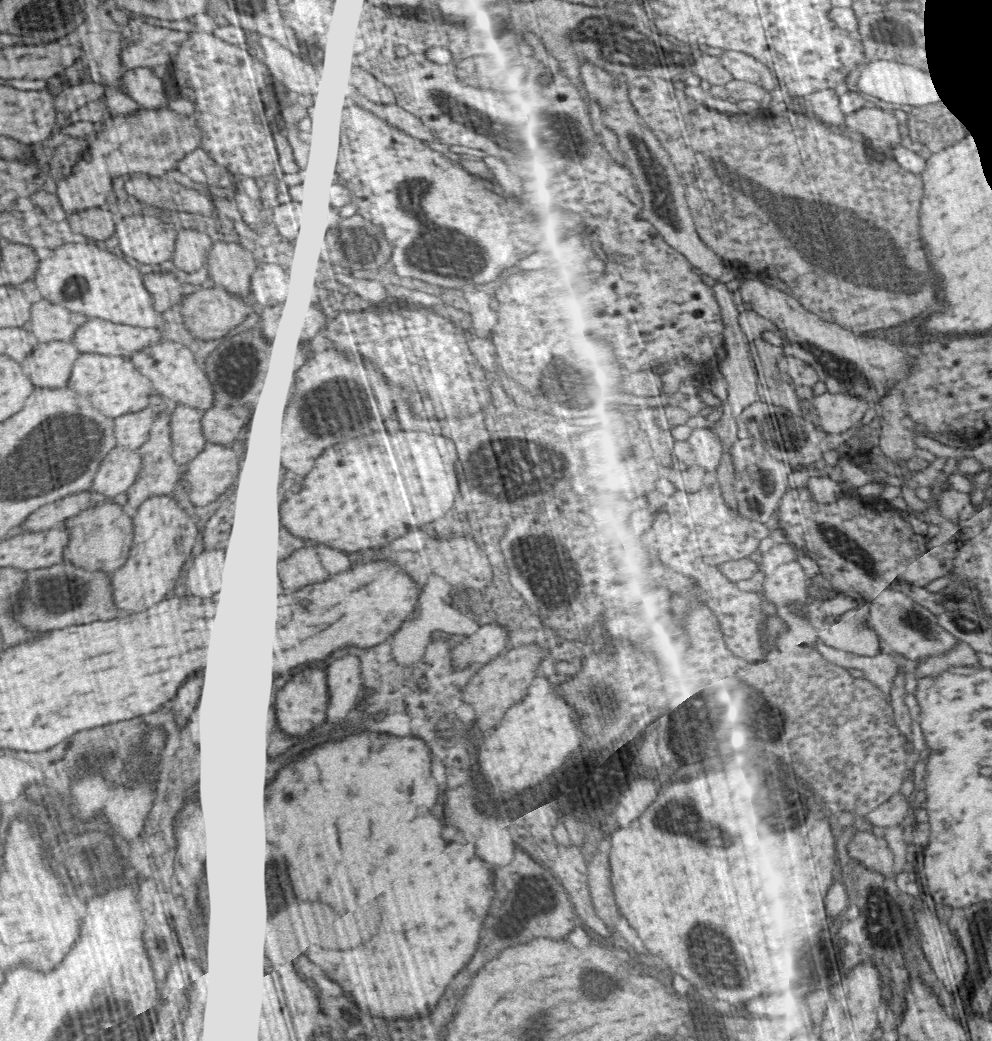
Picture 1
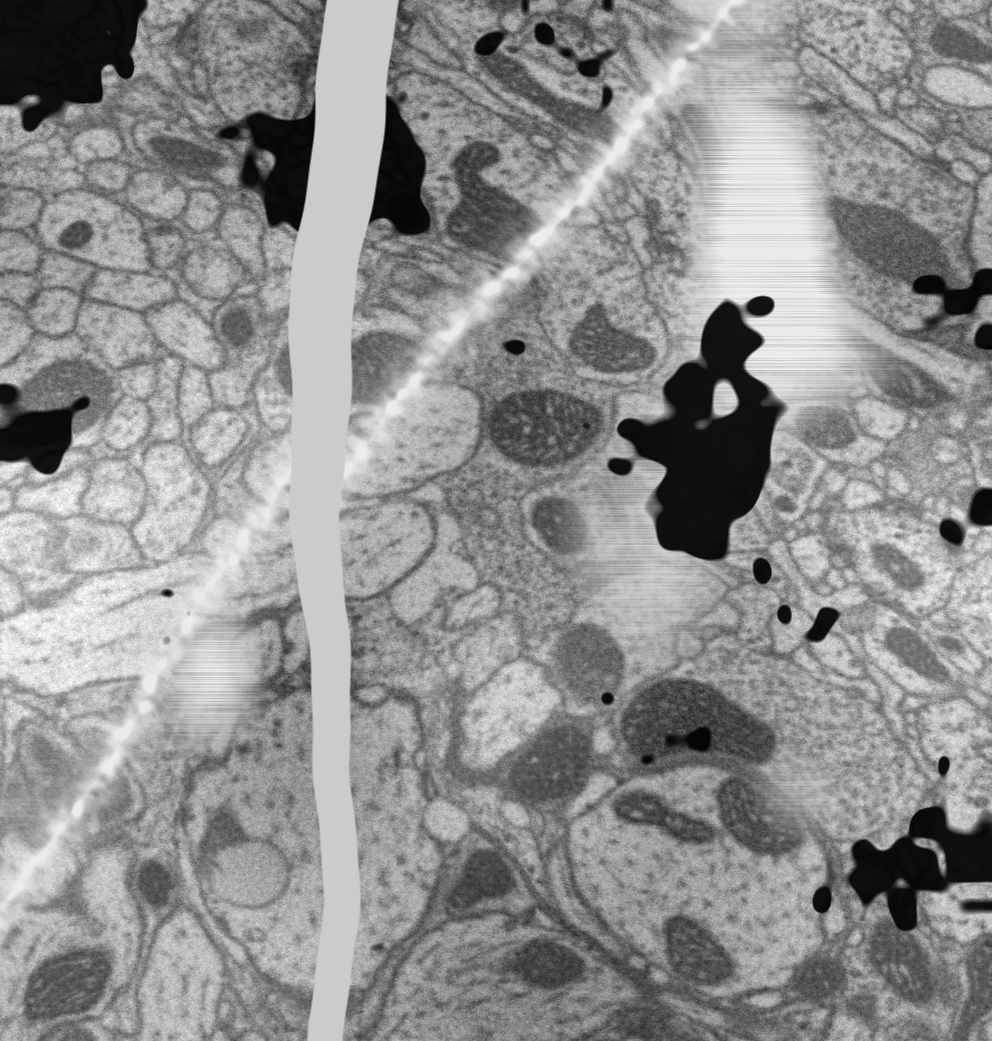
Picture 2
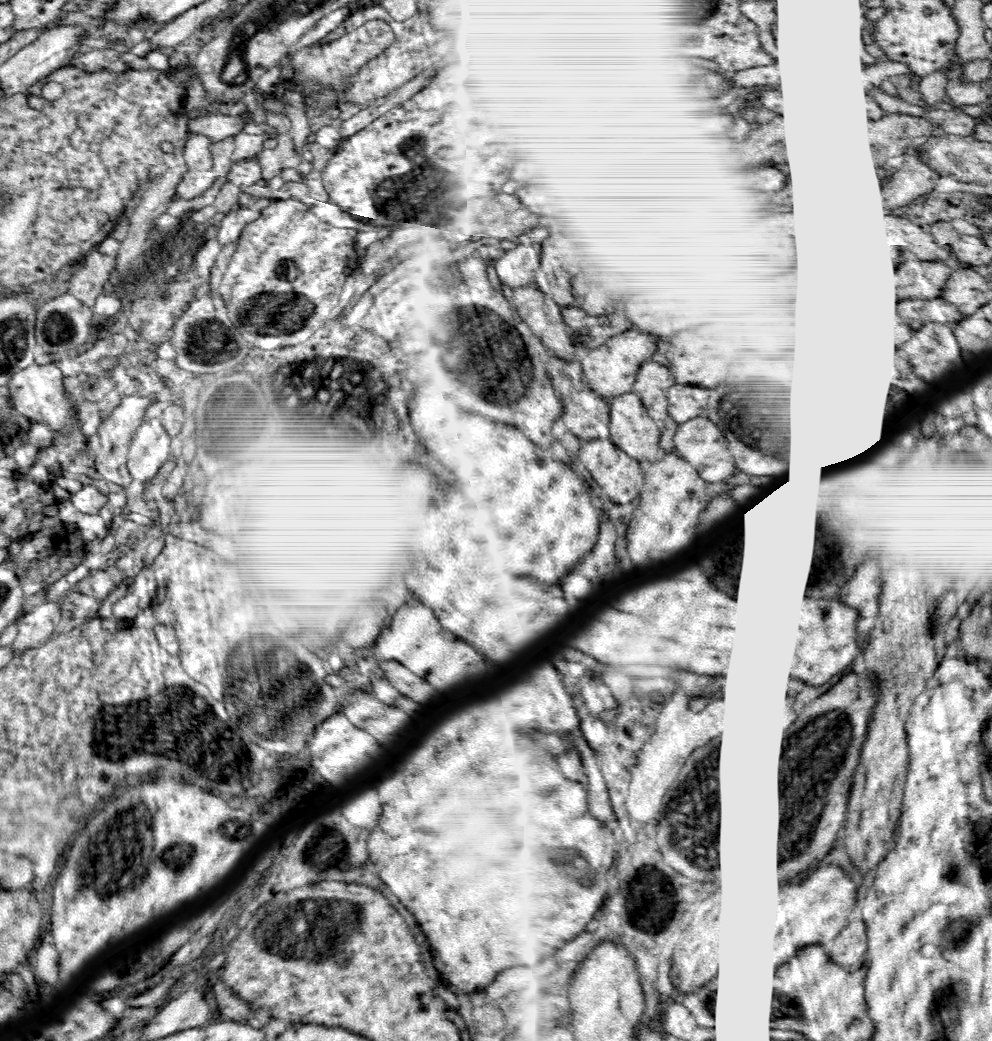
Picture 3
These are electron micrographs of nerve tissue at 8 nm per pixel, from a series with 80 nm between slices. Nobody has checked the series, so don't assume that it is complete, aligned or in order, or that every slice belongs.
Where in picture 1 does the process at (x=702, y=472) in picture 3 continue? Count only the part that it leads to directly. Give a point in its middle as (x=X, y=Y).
(x=120, y=467)

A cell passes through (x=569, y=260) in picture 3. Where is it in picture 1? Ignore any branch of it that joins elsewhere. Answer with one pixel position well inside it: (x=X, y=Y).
(x=230, y=264)

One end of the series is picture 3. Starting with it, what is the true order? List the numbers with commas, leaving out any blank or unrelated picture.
3, 2, 1

